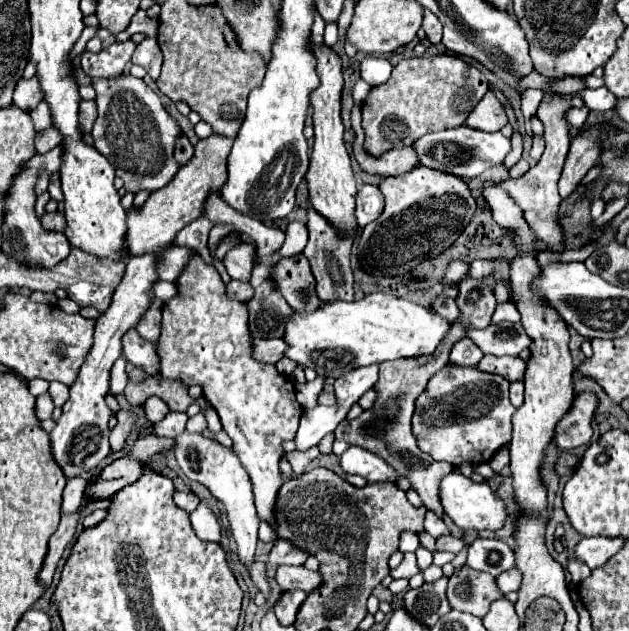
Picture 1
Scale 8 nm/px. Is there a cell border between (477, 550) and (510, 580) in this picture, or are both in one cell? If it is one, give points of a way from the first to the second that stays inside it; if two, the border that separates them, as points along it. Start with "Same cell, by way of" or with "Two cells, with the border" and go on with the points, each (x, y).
Two cells, with the border (496, 578), (499, 575), (501, 575), (501, 573), (511, 570), (513, 567), (516, 566)

